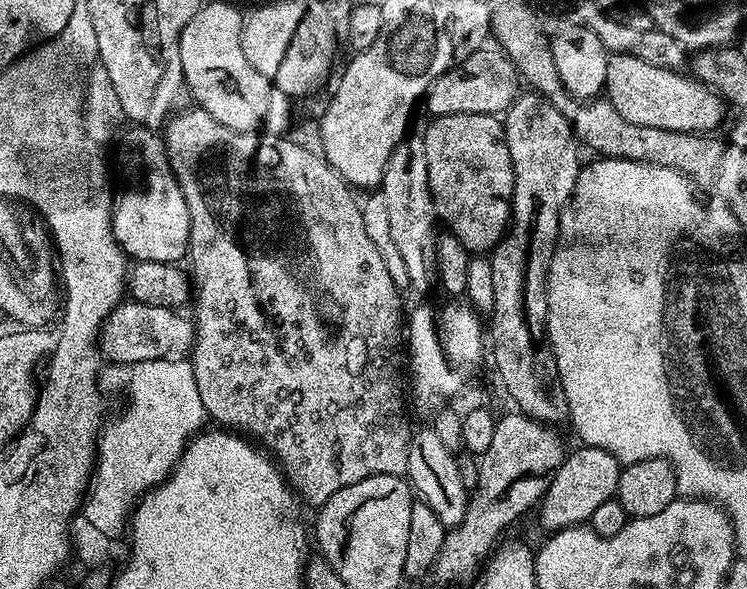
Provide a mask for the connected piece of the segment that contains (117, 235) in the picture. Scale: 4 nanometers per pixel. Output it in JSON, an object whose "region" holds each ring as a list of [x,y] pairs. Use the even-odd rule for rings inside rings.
{"region":[[[139,126],[131,129],[124,136],[124,148],[128,157],[124,160],[124,172],[128,177],[124,180],[124,189],[119,189],[112,205],[112,233],[118,246],[125,256],[139,262],[162,262],[176,264],[188,255],[188,239],[190,238],[190,210],[186,210],[186,198],[172,173],[168,161],[168,151],[164,148],[164,141],[155,131]]]}

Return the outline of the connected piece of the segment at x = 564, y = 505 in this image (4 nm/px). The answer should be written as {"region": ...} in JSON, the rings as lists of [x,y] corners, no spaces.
{"region":[[[576,446],[565,455],[560,469],[554,474],[543,500],[538,505],[540,524],[548,528],[549,533],[560,532],[563,528],[575,528],[587,525],[590,514],[602,506],[602,502],[613,499],[618,486],[620,469],[619,460],[601,448]]]}

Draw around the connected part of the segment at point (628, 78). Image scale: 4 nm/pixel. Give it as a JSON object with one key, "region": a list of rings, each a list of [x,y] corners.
{"region":[[[617,52],[608,57],[604,92],[626,122],[634,122],[637,126],[658,126],[662,130],[711,133],[716,130],[712,128],[725,123],[725,101],[695,75],[684,74],[675,68],[650,66],[650,62],[642,62],[642,58]]]}

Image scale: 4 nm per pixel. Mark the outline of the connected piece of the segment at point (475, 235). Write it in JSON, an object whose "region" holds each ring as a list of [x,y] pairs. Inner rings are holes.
{"region":[[[450,114],[435,117],[431,123],[422,137],[436,215],[469,252],[491,253],[508,231],[512,214],[514,170],[503,123],[486,114]]]}

